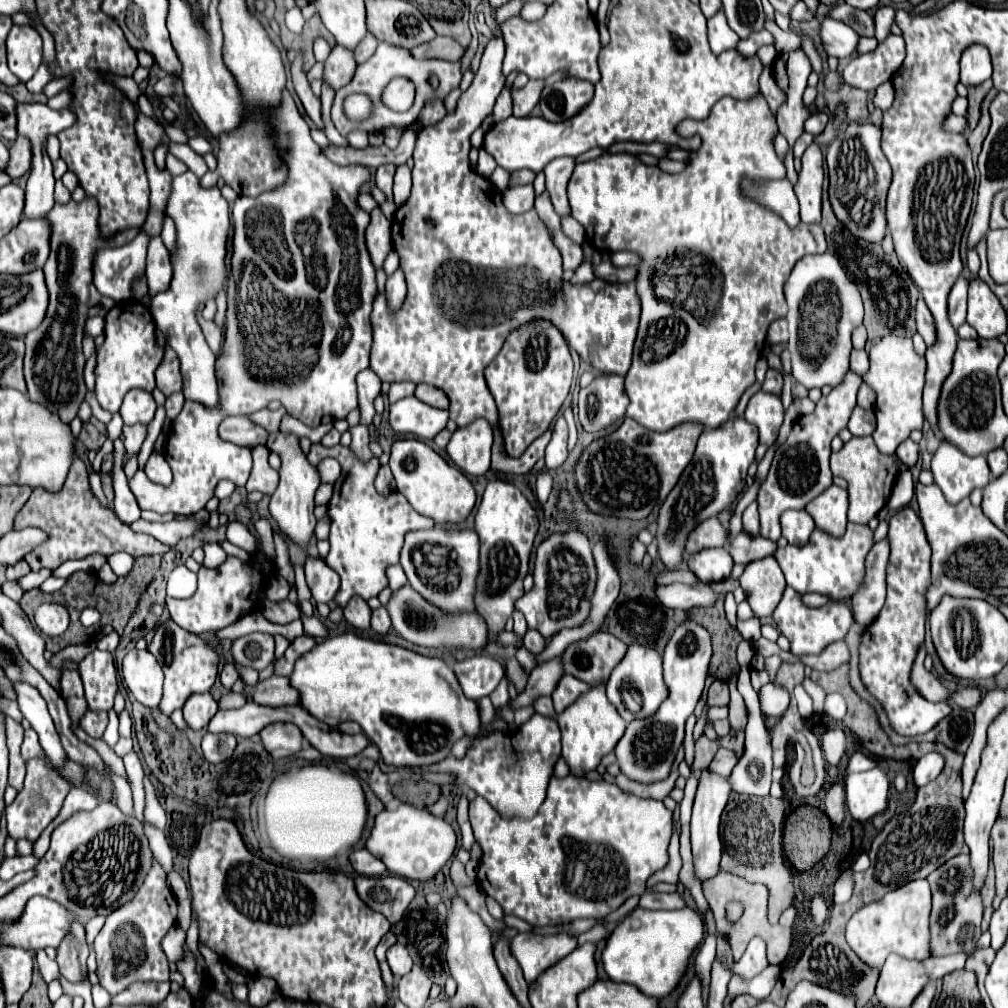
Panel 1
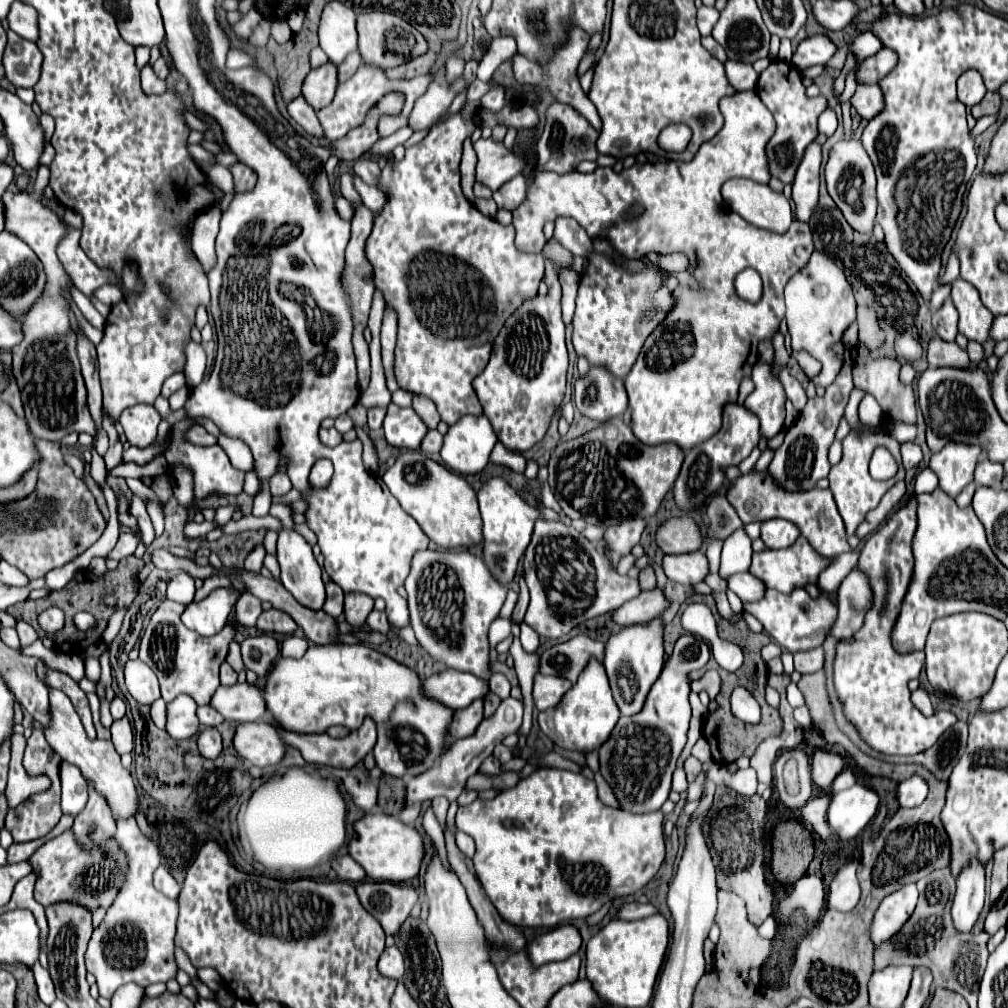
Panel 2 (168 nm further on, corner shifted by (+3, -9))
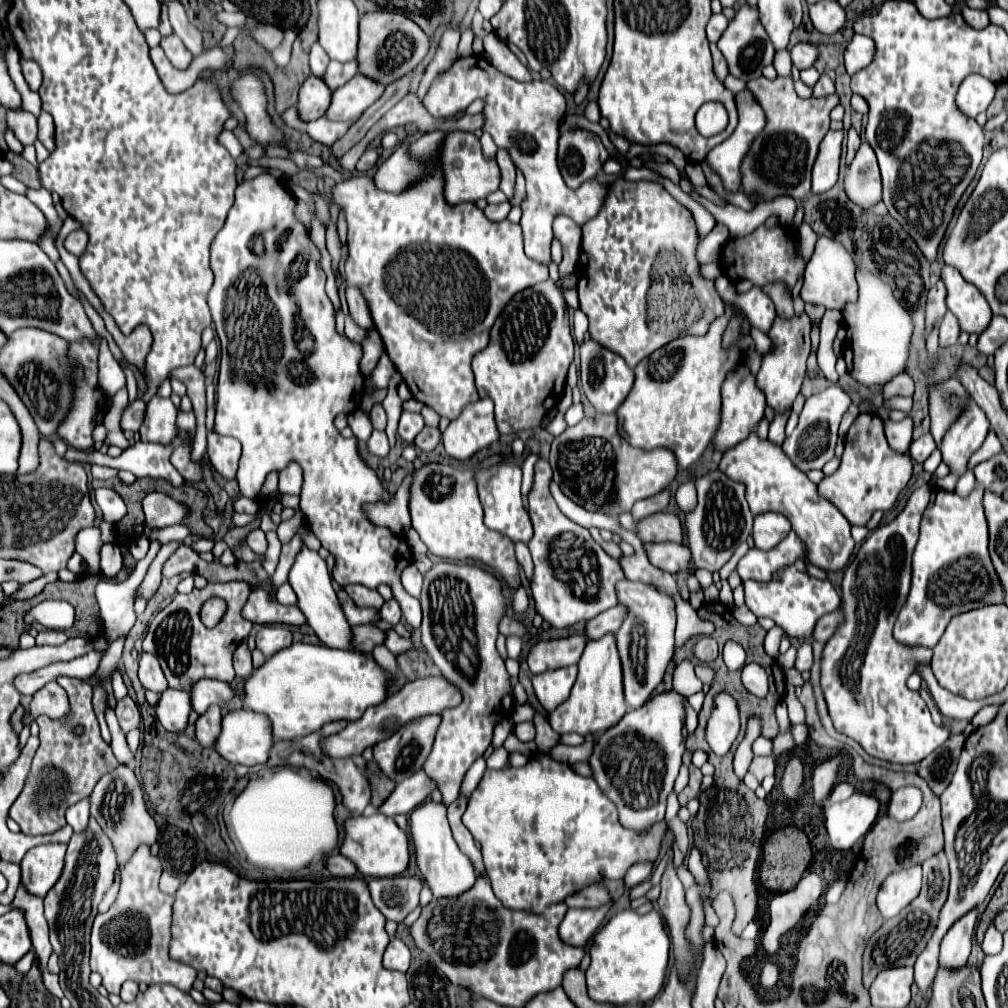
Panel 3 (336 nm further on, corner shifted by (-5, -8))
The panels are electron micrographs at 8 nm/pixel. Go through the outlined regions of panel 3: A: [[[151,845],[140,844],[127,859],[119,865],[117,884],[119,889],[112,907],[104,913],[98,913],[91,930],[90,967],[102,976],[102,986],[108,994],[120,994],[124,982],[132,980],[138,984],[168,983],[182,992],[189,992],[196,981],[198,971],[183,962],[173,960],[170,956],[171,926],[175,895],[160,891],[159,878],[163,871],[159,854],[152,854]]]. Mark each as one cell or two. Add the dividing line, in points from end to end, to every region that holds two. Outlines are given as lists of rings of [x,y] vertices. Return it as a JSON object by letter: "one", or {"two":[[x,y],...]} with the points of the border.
{"A":"one"}

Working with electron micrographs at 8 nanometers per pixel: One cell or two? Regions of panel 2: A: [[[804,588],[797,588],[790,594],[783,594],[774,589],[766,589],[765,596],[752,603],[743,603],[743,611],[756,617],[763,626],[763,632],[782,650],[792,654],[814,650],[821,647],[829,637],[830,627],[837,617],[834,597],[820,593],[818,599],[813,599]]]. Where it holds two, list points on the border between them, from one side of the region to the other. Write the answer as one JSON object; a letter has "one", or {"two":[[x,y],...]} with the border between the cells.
{"A":"one"}

